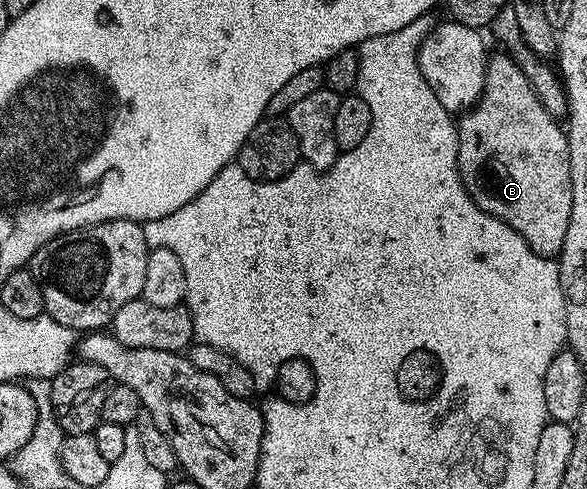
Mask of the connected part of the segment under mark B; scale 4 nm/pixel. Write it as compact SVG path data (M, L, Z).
M497 52L497 55L490 57L487 62L485 71L485 87L481 93L480 100L467 111L460 115L457 122L457 139L459 140L459 172L463 184L467 188L467 192L471 196L471 200L475 200L475 204L479 204L479 208L483 208L483 212L487 212L491 216L495 216L499 220L503 220L503 224L507 224L511 228L515 228L515 232L519 232L519 236L523 236L523 240L527 240L527 244L537 254L543 255L545 258L553 258L560 255L563 248L563 240L567 236L567 223L571 221L571 164L569 163L569 135L563 129L562 123L558 119L553 118L546 108L544 108L540 99L537 98L536 92L532 88L532 84L517 66L516 60L509 57L504 52Z

